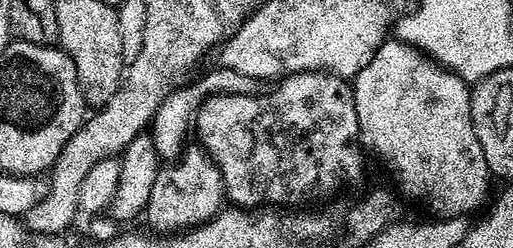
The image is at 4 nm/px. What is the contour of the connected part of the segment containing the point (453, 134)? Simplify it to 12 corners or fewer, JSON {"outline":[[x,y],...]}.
{"outline":[[386,41],[352,79],[358,138],[457,219],[492,176],[471,88]]}

